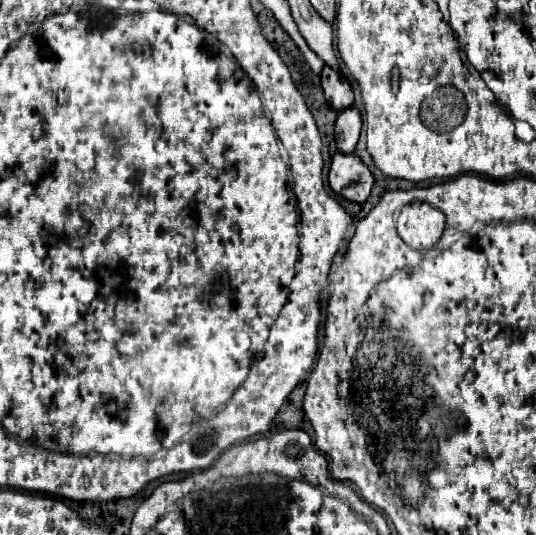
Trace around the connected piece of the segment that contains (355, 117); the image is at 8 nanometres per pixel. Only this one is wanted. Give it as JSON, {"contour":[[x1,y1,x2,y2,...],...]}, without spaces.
{"contour":[[348,108,338,114,334,134,336,134,336,148,342,154,352,154,360,136,362,118,356,108]]}

